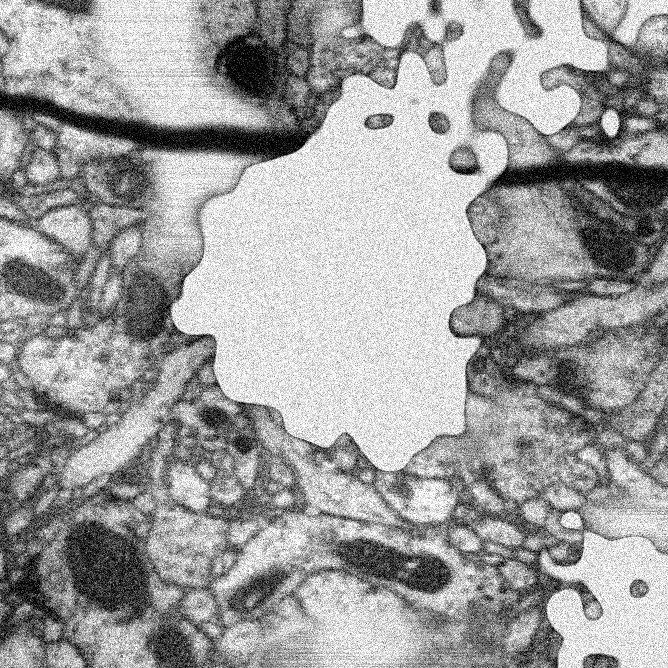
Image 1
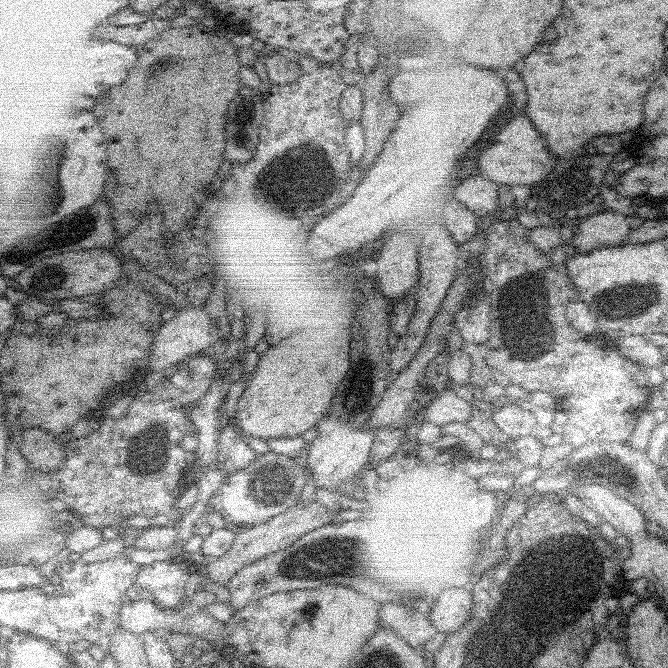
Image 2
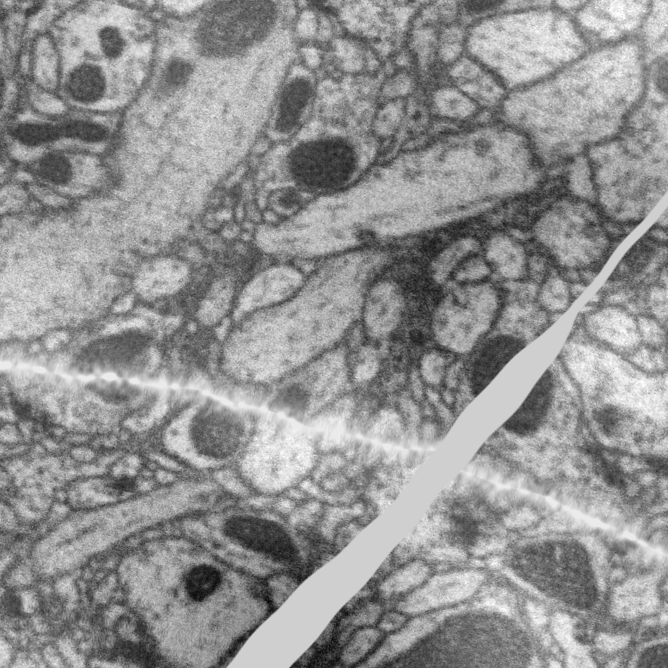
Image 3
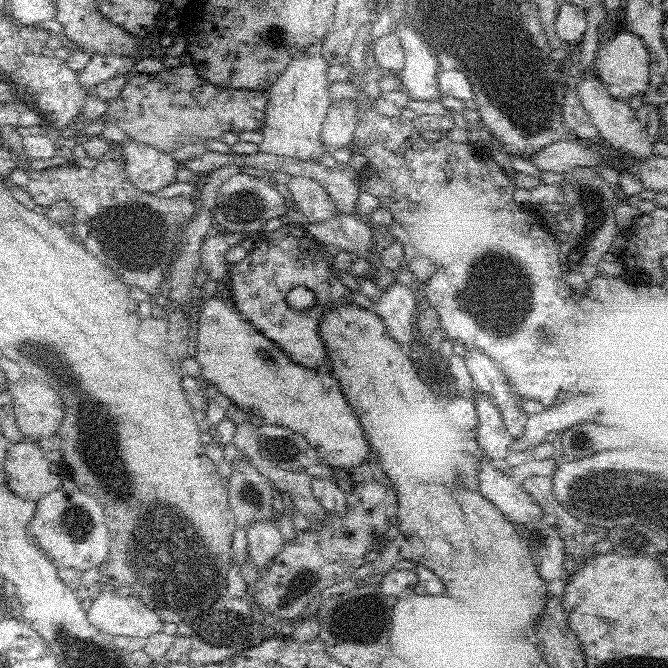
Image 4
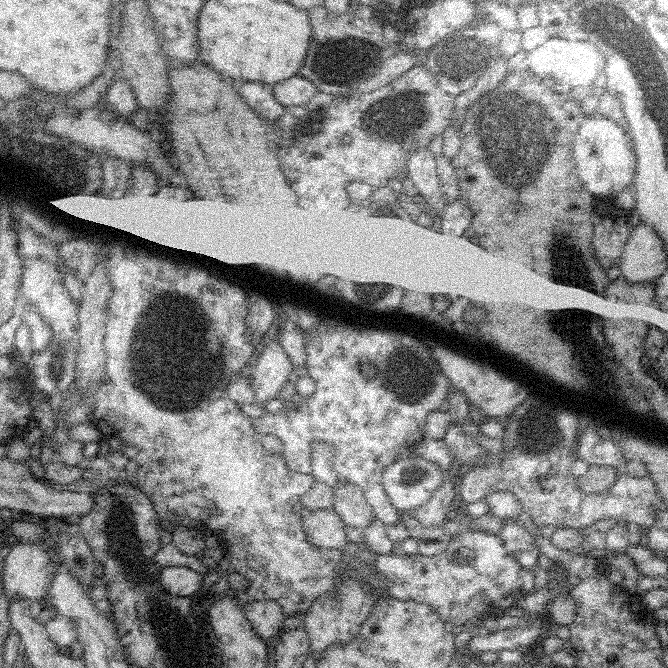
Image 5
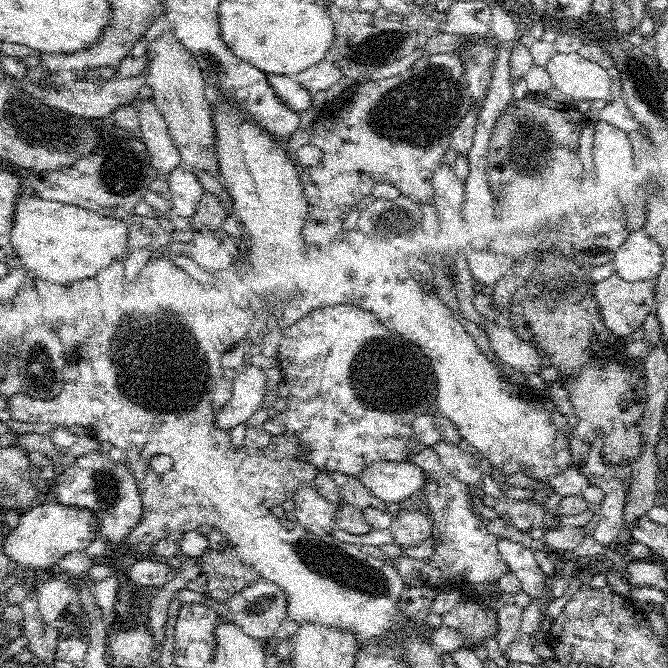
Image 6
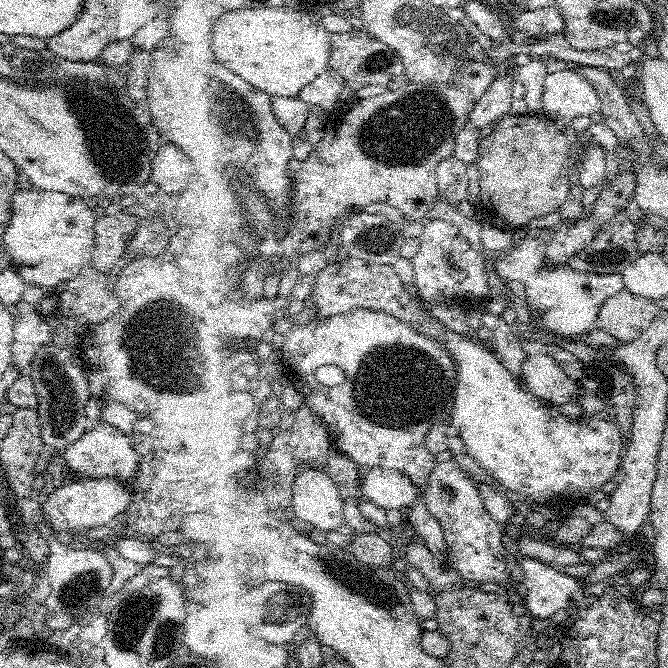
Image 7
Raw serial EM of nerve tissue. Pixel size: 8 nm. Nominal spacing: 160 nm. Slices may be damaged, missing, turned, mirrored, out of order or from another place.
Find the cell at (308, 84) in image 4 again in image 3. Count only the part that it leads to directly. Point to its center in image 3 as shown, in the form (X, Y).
(280, 451)

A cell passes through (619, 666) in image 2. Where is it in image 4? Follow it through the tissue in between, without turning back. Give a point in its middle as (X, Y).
(571, 26)

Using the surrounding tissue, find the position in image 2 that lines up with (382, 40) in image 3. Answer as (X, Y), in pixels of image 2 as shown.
(312, 52)

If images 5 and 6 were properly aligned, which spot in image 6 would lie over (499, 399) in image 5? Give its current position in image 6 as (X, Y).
(481, 412)

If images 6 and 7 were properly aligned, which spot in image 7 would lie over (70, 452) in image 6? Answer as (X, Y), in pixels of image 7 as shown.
(79, 438)

